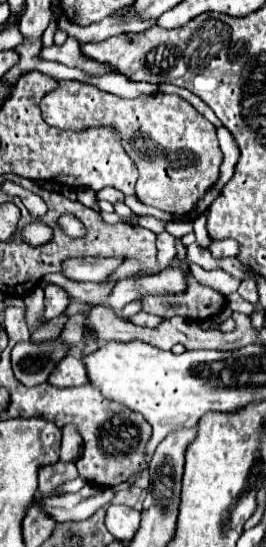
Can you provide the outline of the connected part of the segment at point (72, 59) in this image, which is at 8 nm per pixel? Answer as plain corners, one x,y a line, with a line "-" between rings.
68,37
63,46
43,48
43,58
70,67
81,68
91,74
107,74
107,68
103,68
103,64
91,64
89,60
79,60
79,42
72,37

